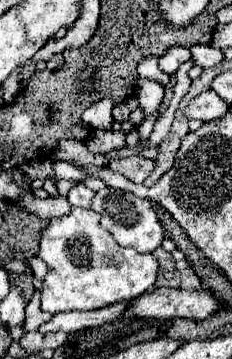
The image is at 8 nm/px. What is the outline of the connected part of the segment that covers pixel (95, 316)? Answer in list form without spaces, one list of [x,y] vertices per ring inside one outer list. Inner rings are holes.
[[[117,302],[99,310],[91,310],[91,312],[59,312],[55,314],[49,322],[39,326],[39,332],[47,334],[47,332],[67,332],[73,334],[77,330],[87,330],[87,328],[95,328],[107,322],[113,322],[115,318],[119,318],[123,314],[123,310],[127,308],[129,302]]]

